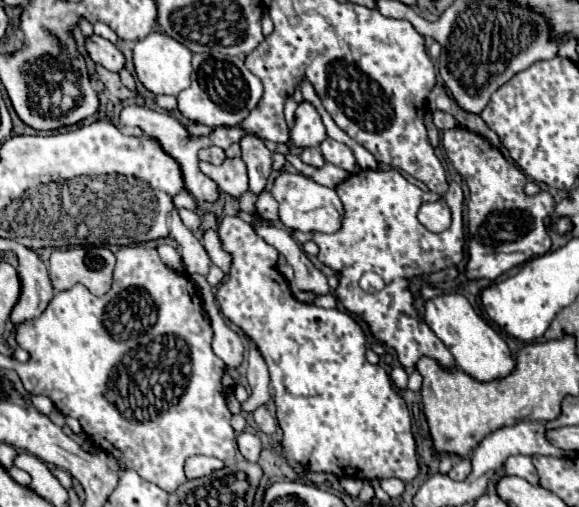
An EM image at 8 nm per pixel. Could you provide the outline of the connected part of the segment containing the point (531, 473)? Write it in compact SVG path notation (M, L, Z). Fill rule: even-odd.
M510 456L504 464L504 470L506 470L506 476L518 476L528 480L530 484L538 484L536 468L528 456Z

